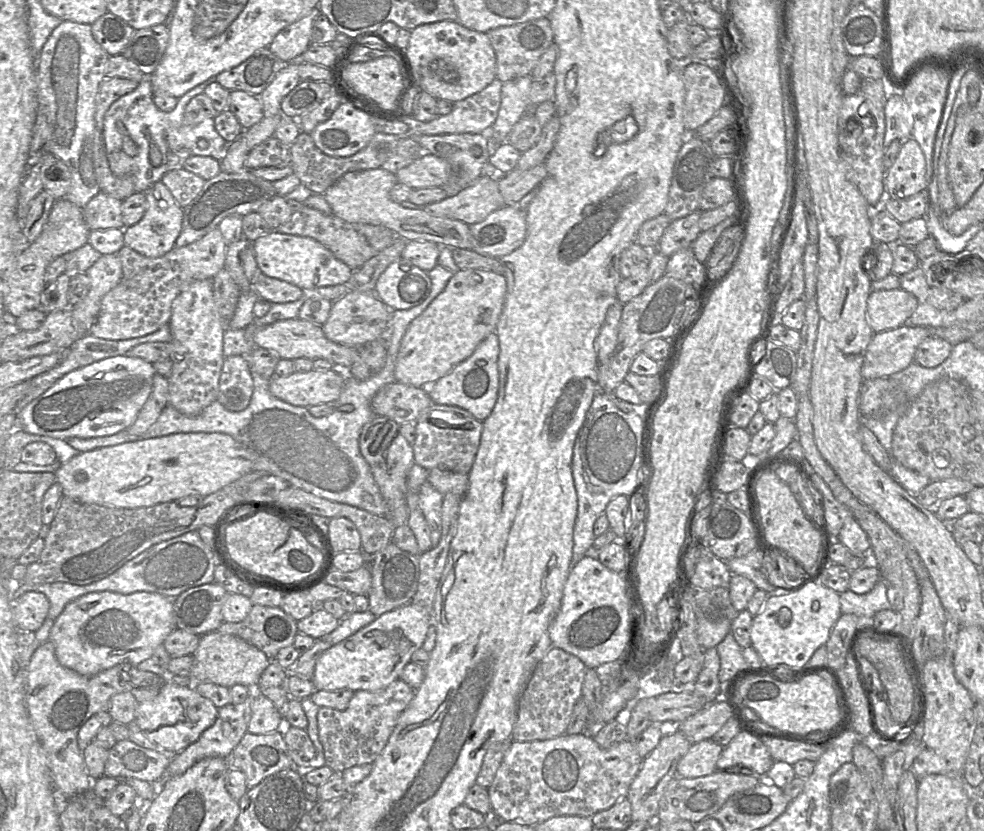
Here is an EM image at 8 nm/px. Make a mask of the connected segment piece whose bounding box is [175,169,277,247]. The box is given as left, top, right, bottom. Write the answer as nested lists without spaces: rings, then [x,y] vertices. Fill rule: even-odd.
[[[243,169],[238,173],[220,171],[215,177],[205,180],[198,196],[183,208],[182,229],[175,247],[183,247],[201,239],[229,215],[245,216],[251,212],[257,212],[264,202],[276,195],[277,192],[272,182],[255,176],[248,169]]]

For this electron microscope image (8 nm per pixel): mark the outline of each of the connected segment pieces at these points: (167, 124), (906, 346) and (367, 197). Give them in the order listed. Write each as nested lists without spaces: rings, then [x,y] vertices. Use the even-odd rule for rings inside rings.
[[[145,76],[134,91],[113,102],[105,114],[102,132],[111,171],[115,175],[134,175],[135,192],[144,192],[154,183],[160,181],[165,173],[182,168],[190,156],[211,156],[218,161],[223,160],[229,143],[217,132],[213,118],[206,118],[194,126],[183,124],[185,107],[189,101],[202,94],[212,82],[217,82],[215,77],[209,78],[178,98],[177,105],[171,112],[163,112],[155,105],[149,76]],[[118,121],[123,123],[127,129],[127,136],[138,146],[138,154],[134,157],[127,155],[122,150],[124,135],[120,133],[117,127]],[[200,139],[205,139],[208,142],[207,148],[198,147]]]
[[[909,325],[874,333],[864,356],[863,380],[888,377],[907,368],[914,362],[918,345],[928,336],[928,328]]]
[[[383,169],[348,172],[331,185],[323,196],[330,205],[332,214],[351,223],[367,223],[385,226],[396,231],[407,241],[426,240],[447,245],[450,249],[474,249],[474,239],[469,225],[460,220],[434,215],[425,209],[410,209],[390,198],[390,191],[398,182],[395,174]]]

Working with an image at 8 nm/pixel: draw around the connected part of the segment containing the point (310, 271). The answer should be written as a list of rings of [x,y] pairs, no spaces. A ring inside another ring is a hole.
[[[276,231],[263,234],[252,243],[259,270],[266,276],[277,278],[300,287],[303,291],[313,291],[318,287],[346,284],[353,270],[319,241],[305,236],[284,234]]]

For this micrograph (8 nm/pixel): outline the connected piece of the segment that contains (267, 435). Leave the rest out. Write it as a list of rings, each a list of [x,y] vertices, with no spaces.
[[[436,264],[428,275],[432,287],[424,302],[410,309],[392,311],[391,323],[387,328],[386,361],[382,369],[366,380],[358,380],[345,373],[340,396],[330,404],[332,412],[328,416],[314,417],[307,408],[294,406],[276,398],[269,391],[270,379],[251,372],[253,393],[249,405],[243,411],[229,411],[218,401],[214,401],[200,414],[187,416],[173,406],[167,405],[157,421],[142,437],[132,436],[124,430],[121,432],[125,438],[115,440],[119,440],[122,444],[175,433],[224,433],[248,450],[253,471],[278,476],[288,481],[290,486],[315,496],[351,505],[389,519],[388,506],[375,482],[369,464],[360,453],[359,436],[362,427],[376,416],[371,409],[374,395],[383,386],[396,381],[394,376],[396,358],[409,324],[444,290],[454,273]]]

